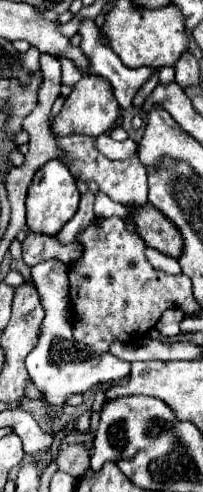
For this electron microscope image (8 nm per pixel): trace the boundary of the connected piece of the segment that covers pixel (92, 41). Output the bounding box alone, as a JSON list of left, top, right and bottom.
[79,20,155,108]

